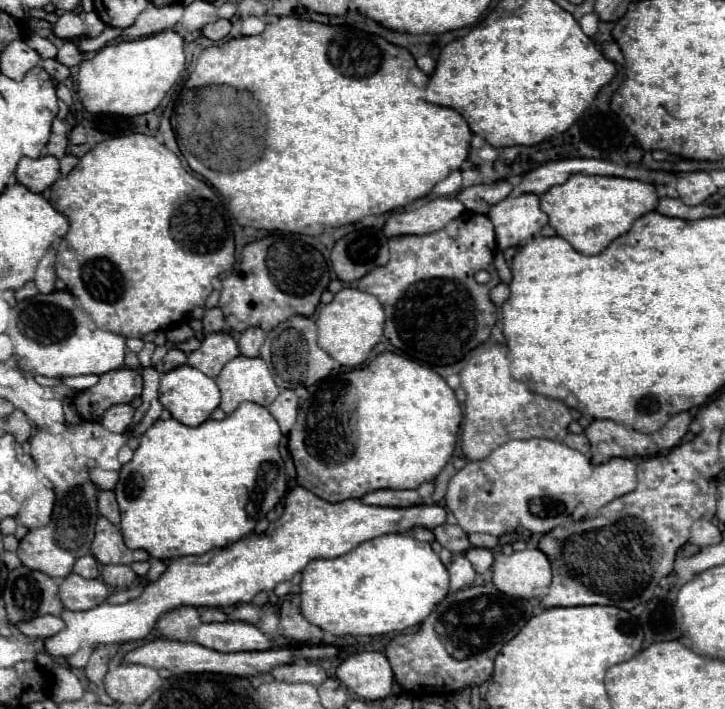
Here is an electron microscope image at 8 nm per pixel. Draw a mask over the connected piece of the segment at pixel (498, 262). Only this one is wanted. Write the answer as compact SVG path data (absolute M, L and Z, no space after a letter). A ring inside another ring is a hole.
M498 251L494 257L494 266L499 278L502 279L502 283L510 283L510 281L512 281L512 269L510 269L510 265L504 261L504 256L501 251Z

